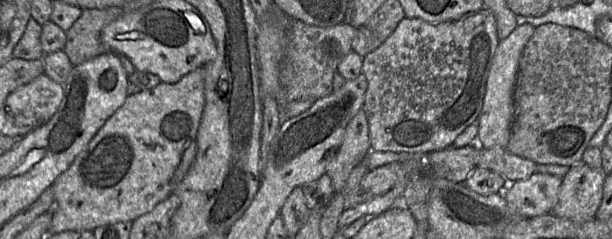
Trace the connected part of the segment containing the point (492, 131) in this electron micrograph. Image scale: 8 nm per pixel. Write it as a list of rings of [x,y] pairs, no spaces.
[[[528,23],[518,25],[507,38],[499,42],[486,82],[482,109],[478,116],[479,129],[477,145],[480,148],[506,148],[509,142],[511,124],[515,112],[514,90],[519,69],[519,61],[524,47],[533,35],[534,30],[535,27]]]

